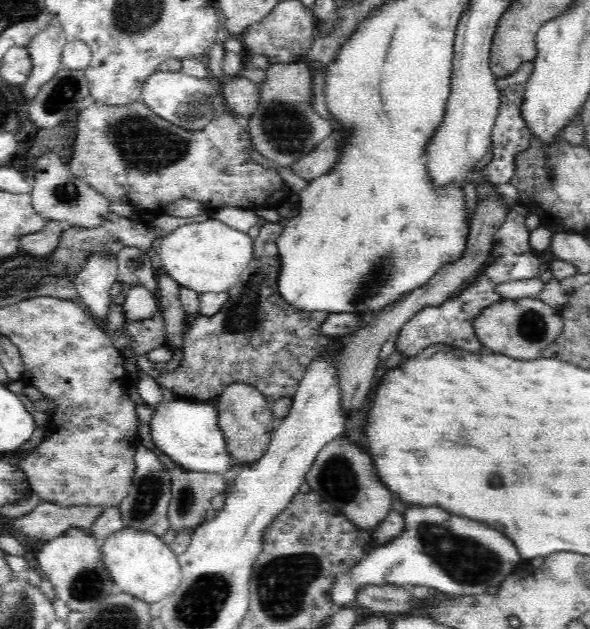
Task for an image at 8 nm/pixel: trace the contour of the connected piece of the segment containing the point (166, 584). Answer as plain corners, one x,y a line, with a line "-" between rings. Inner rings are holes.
123,529
100,543
101,561
109,578
121,590
148,603
158,602
177,591
182,570
172,546
152,533

